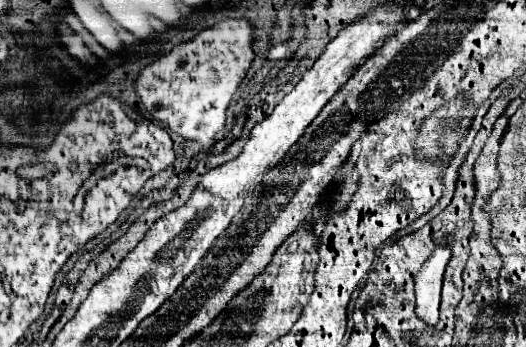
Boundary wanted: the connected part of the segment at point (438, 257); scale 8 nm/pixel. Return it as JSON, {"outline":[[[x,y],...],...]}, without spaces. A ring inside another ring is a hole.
{"outline":[[[436,247],[436,251],[428,257],[428,261],[422,265],[422,269],[416,275],[416,313],[428,325],[438,323],[442,275],[448,259],[450,259],[450,249]]]}

